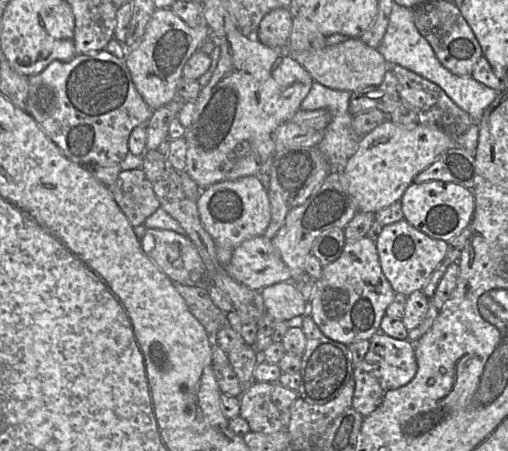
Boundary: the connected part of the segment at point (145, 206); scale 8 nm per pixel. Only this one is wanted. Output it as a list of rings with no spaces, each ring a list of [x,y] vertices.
[[[141,168],[122,169],[116,181],[107,187],[133,227],[141,227],[160,208],[152,183]]]

